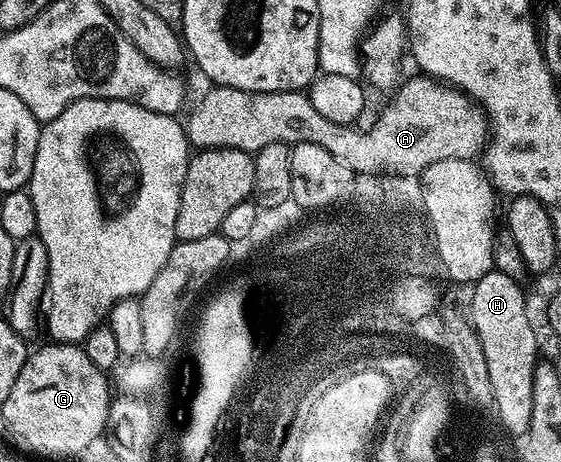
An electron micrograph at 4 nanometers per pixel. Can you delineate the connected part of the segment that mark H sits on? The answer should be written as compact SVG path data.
M486 273L474 282L471 293L471 315L469 321L474 326L483 347L490 358L491 379L496 388L499 408L506 418L507 426L513 430L529 427L529 414L533 412L533 371L539 345L535 342L535 329L527 314L527 301L523 298L524 286L509 279L509 275Z

